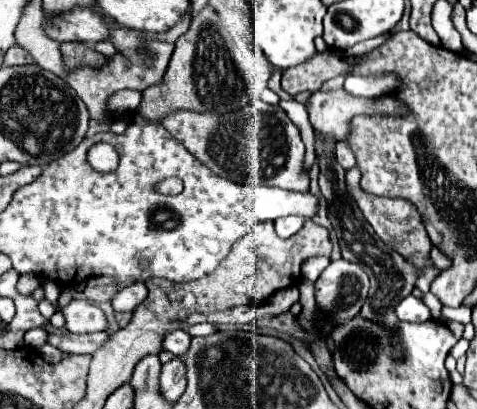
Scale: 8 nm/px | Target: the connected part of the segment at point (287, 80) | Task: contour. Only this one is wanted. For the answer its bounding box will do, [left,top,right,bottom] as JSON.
[281,51,347,96]

